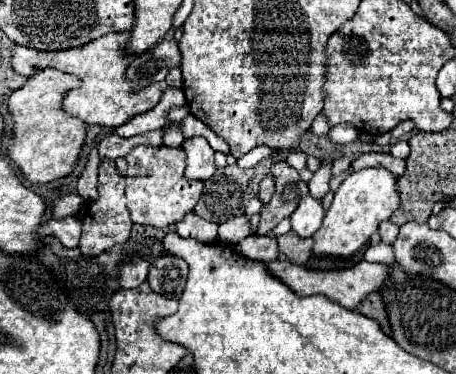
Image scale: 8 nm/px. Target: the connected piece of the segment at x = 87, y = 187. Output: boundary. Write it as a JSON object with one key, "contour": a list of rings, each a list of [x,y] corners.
{"contour":[[[91,148],[89,152],[89,160],[79,176],[77,182],[77,192],[81,198],[85,198],[87,202],[97,198],[97,166],[99,166],[99,156],[97,156],[97,148]]]}

